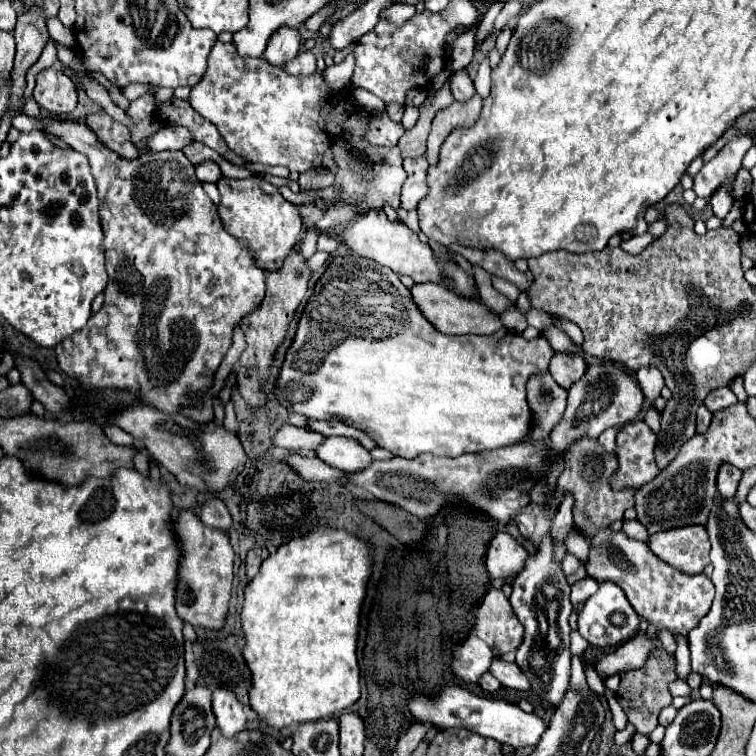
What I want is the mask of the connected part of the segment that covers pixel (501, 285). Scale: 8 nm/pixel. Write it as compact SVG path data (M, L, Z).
M493 277L493 285L495 285L497 291L501 291L503 295L507 295L511 301L517 301L517 297L519 297L519 293L521 293L513 283L503 281L503 279L497 279L497 277Z

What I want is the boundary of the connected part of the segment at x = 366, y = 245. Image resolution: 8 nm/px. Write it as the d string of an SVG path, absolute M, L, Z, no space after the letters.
M369 211L369 213L365 213L363 217L357 217L355 221L353 221L353 225L349 227L349 229L345 229L345 227L333 227L333 229L329 229L327 231L331 237L335 237L337 241L343 241L355 255L361 255L361 257L369 257L369 259L373 259L373 261L377 261L377 263L381 263L381 265L385 265L385 267L389 267L389 269L393 269L395 273L399 273L399 275L409 275L415 283L425 283L425 281L435 281L435 283L441 283L441 269L445 269L451 277L453 277L453 285L447 285L447 287L453 287L453 289L457 289L459 291L459 295L463 295L463 297L471 297L471 299L479 299L477 295L473 295L473 279L457 265L457 263L445 263L445 265L439 265L437 261L435 261L435 257L433 257L433 251L429 249L429 245L425 245L425 243L421 243L419 241L419 237L417 237L417 233L413 233L405 223L391 223L387 217L385 217L385 213L383 211Z

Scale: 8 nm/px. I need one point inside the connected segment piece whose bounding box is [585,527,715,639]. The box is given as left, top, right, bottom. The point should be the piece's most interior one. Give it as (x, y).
(666, 599)

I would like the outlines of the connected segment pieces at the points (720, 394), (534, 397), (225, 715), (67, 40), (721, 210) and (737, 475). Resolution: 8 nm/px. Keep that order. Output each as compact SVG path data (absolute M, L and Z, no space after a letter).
M729 387L713 389L713 391L707 395L707 399L705 399L705 407L707 407L711 413L715 413L715 411L719 411L719 409L723 409L723 407L729 407L729 405L733 405L733 403L737 403L737 397L735 397L735 393L733 393Z
M549 373L531 377L527 383L527 401L533 411L533 425L529 441L541 441L563 417L567 391L561 389Z
M229 689L213 691L213 713L217 717L217 725L225 737L233 737L247 725L247 715L243 705L229 693Z
M49 17L49 21L47 21L47 31L49 31L49 37L51 39L55 39L57 43L63 43L63 45L75 45L75 37L73 37L73 33L71 33L71 29L67 29L61 21L59 21L59 17Z
M727 181L727 183L725 183L725 185L721 185L721 187L717 189L717 193L711 197L713 215L715 215L715 217L719 217L719 219L725 219L725 215L729 213L731 205L733 205L733 197L731 197L731 193L729 193L731 185L733 185L733 181Z
M721 465L719 475L717 475L717 491L721 497L733 497L737 491L737 485L741 481L743 471L733 467L733 465Z

